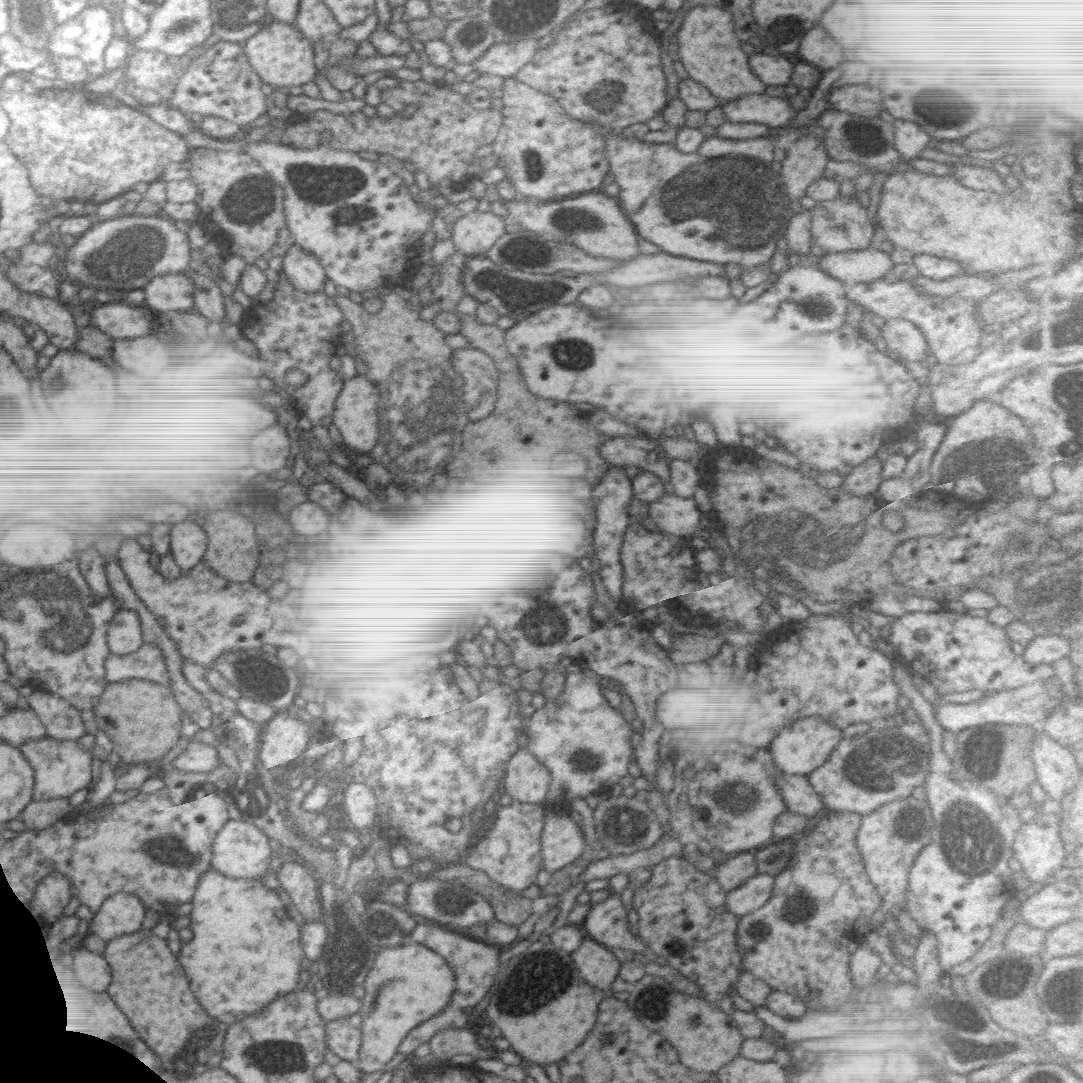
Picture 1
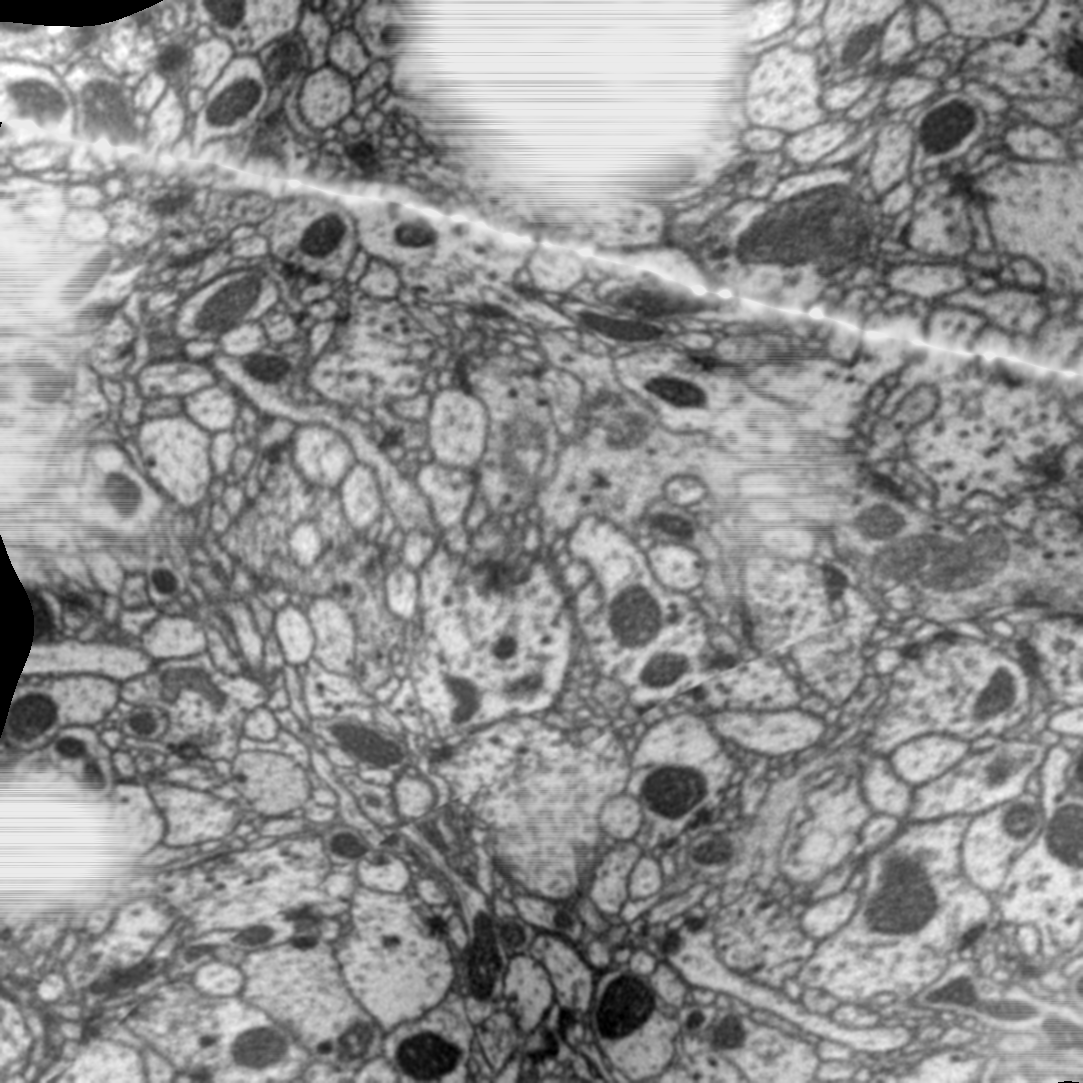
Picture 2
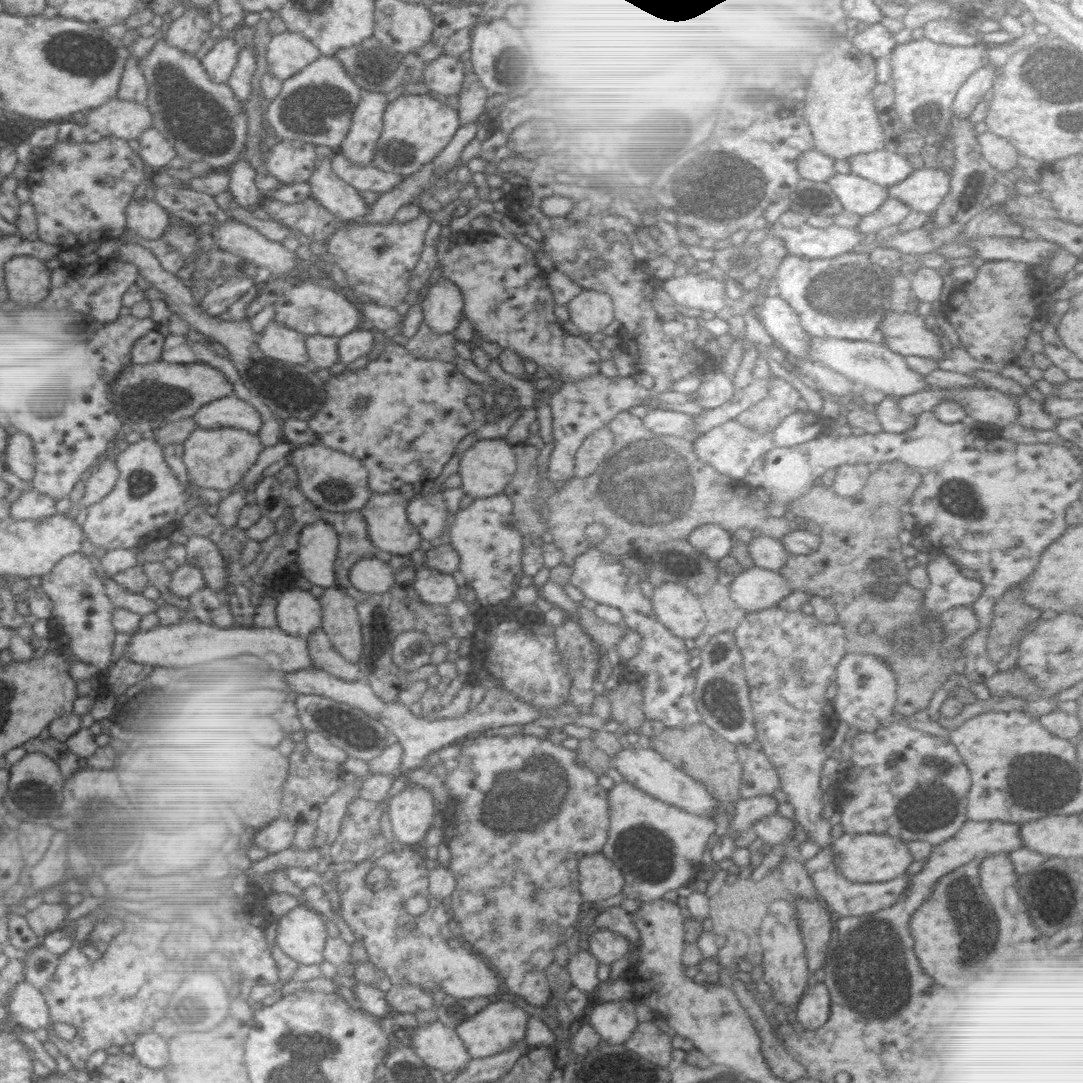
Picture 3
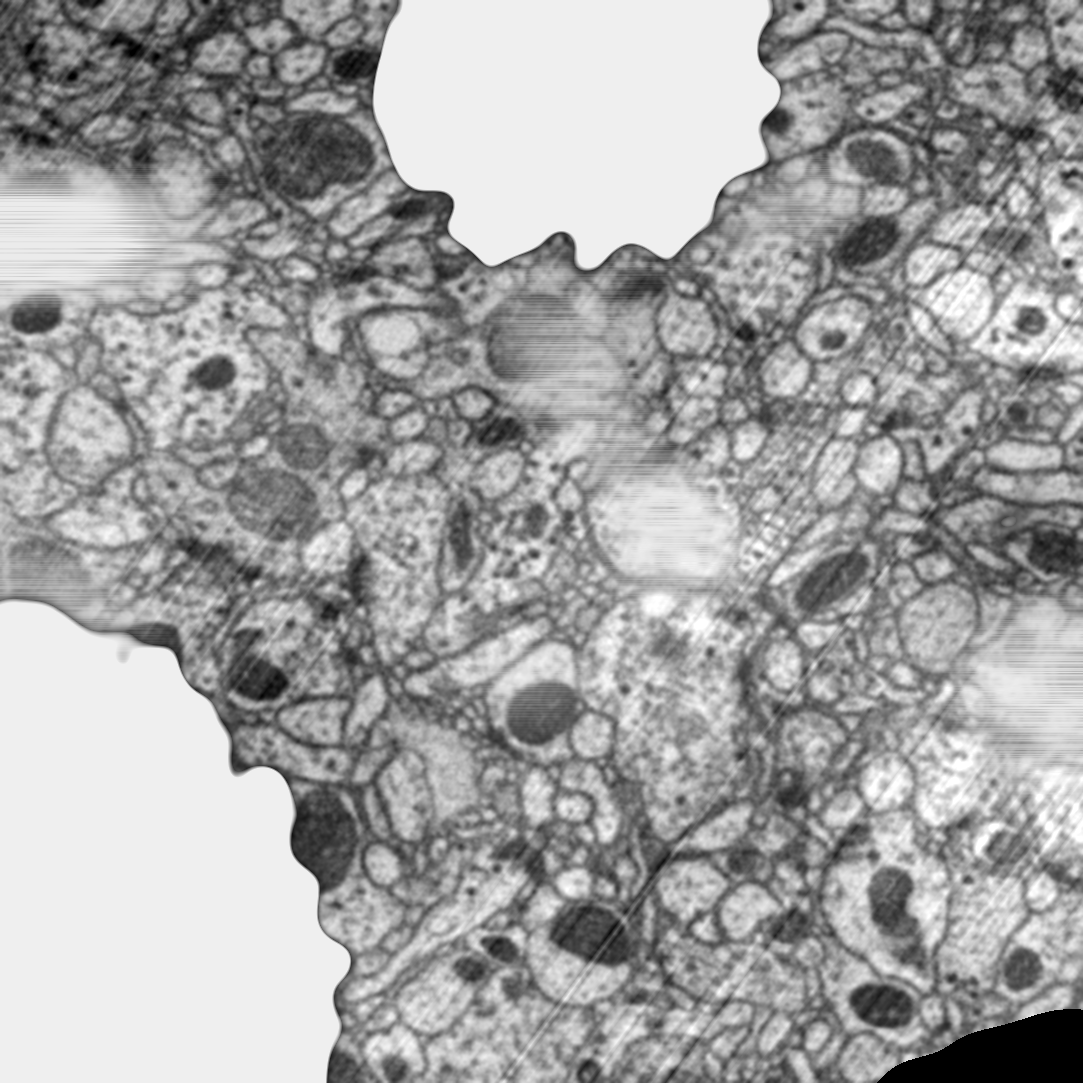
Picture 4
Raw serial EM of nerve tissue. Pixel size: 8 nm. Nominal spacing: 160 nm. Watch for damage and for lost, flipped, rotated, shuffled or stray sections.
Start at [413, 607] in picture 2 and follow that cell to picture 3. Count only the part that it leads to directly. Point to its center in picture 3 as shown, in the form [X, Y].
[439, 590]

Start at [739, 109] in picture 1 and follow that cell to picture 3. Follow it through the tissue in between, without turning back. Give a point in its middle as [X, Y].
[856, 195]

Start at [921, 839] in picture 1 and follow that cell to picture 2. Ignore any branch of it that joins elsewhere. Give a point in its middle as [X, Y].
[996, 839]

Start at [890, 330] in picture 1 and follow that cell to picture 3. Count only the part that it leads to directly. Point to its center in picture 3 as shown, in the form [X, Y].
[991, 408]

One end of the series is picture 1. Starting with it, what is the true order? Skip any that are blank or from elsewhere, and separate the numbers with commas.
1, 2, 4, 3

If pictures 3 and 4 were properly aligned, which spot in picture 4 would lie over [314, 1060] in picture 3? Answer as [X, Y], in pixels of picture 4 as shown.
[888, 904]

